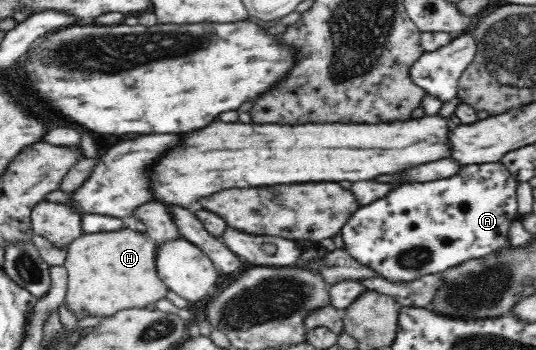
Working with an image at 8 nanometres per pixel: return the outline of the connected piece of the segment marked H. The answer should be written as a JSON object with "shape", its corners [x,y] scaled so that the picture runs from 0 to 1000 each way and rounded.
{"shape":[[[233,651],[218,663],[162,666],[136,686],[121,717],[123,737],[116,757],[127,777],[127,823],[119,866],[146,917],[168,903],[200,906],[243,880],[271,880],[312,851],[315,840],[310,811],[293,789],[293,694],[263,663]]]}

